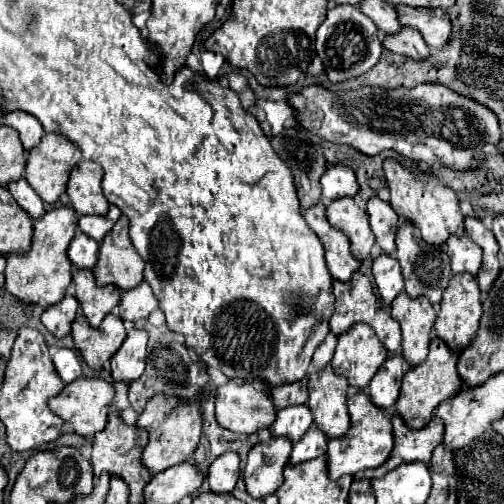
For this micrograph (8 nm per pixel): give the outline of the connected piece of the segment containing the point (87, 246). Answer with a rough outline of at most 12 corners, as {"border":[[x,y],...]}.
{"border":[[76,234],[66,250],[72,266],[92,268],[98,242]]}

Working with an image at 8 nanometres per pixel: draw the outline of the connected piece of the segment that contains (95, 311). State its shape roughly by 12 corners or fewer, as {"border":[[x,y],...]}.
{"border":[[90,270],[72,274],[72,288],[90,326],[120,302],[116,286],[96,286]]}

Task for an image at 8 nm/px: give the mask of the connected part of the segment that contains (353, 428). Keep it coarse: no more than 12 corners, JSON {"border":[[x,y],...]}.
{"border":[[366,394],[348,398],[350,430],[328,442],[328,478],[378,468],[390,418]]}

